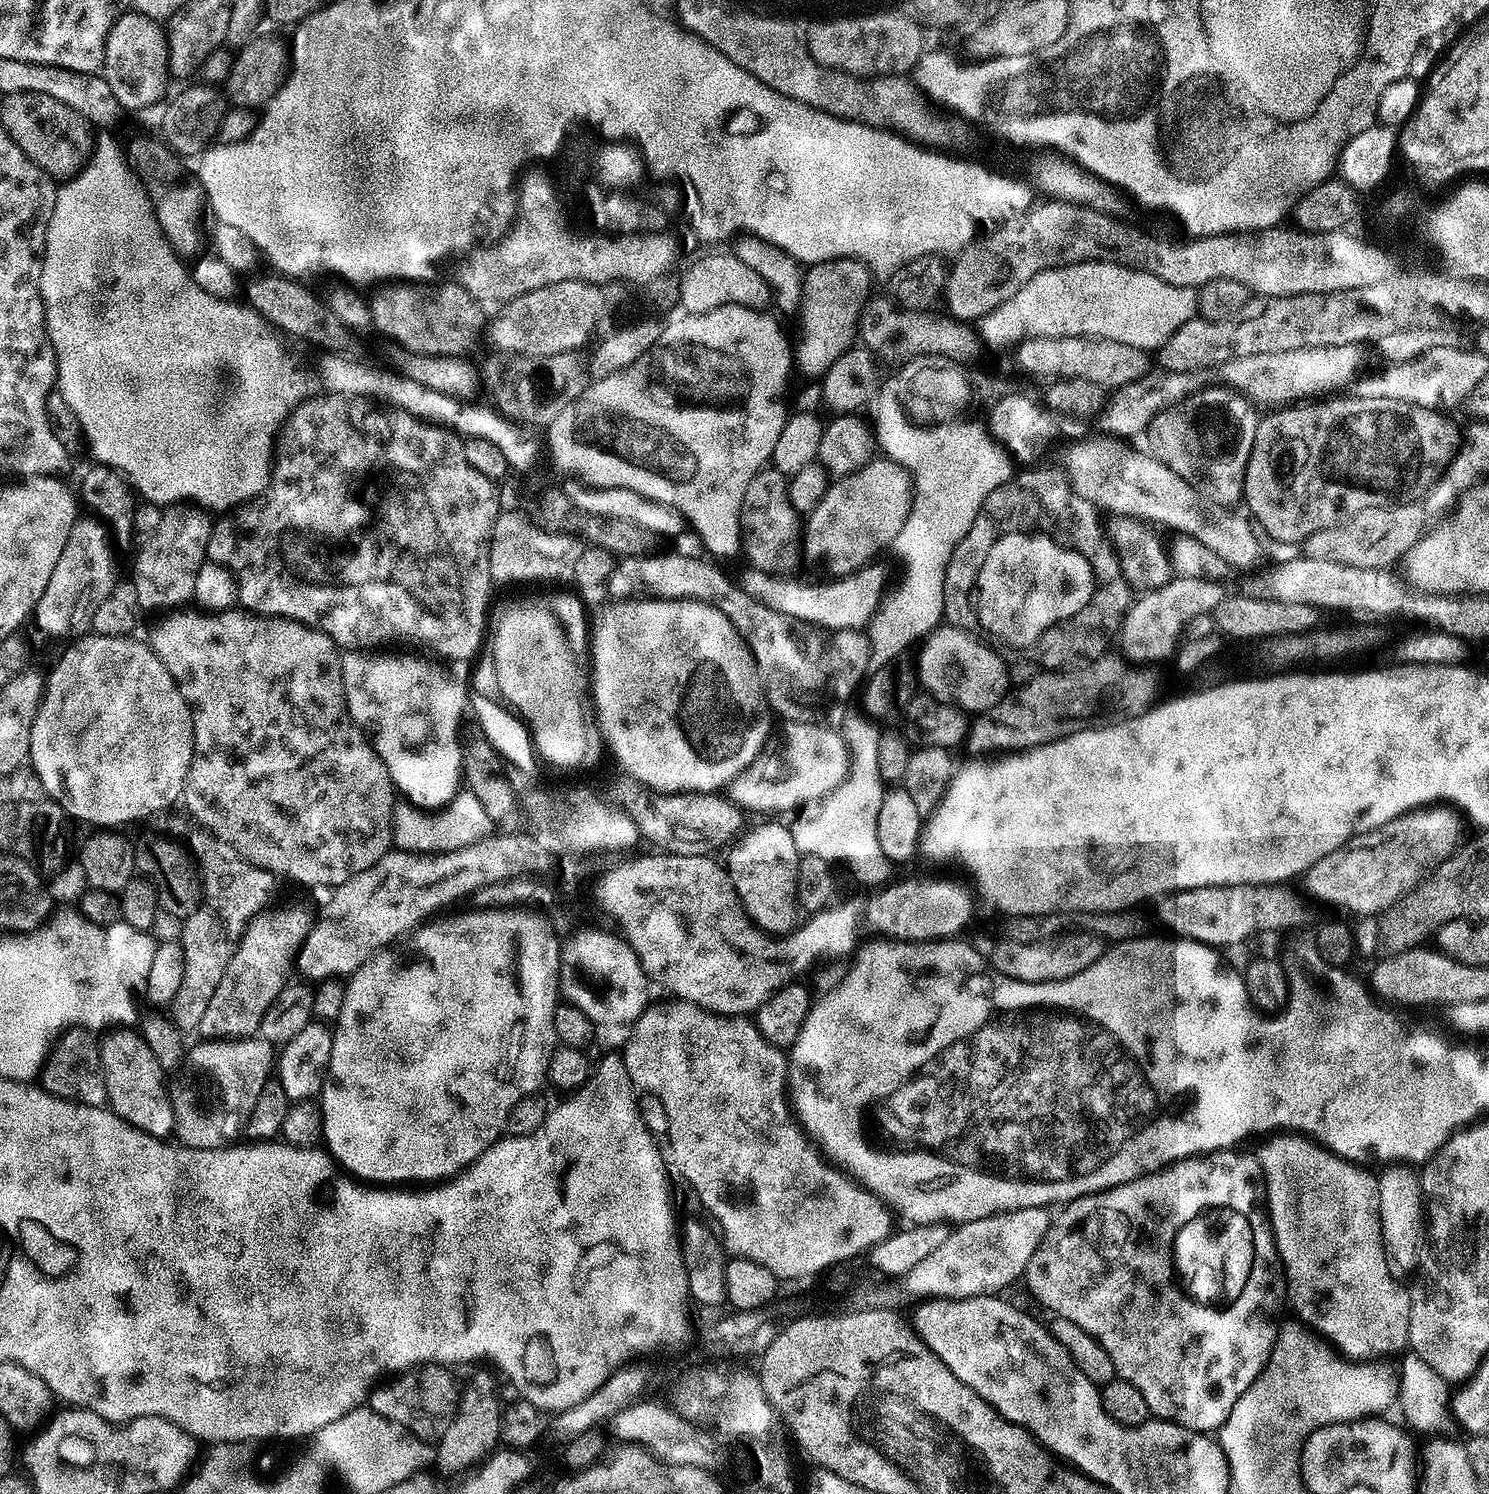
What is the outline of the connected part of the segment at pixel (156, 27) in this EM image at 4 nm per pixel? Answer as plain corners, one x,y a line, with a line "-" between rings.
135,10
123,12
108,35
102,75
110,90
114,90
121,109
148,108
158,103
170,85
168,33
161,21

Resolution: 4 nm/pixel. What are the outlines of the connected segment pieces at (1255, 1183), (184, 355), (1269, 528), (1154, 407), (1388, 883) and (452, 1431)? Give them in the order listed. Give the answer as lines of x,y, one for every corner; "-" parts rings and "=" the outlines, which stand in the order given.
1225,1150
1223,1152
1212,1152
1206,1156
1192,1156
1189,1160
1180,1160
1177,1164
1169,1164
1167,1168
1161,1168
1158,1172
1148,1172
1144,1176
1139,1176
1137,1180
1131,1180
1125,1184
1107,1188
1104,1192
1095,1192
1089,1196
1080,1196
1076,1200
1068,1201
1067,1204
1059,1209
1060,1214
1058,1212
1055,1215
1052,1226
1046,1234
1046,1238
1042,1240
1038,1246
1038,1250
1034,1250
1034,1258
1030,1258
1030,1262
1026,1266
1026,1270
1022,1277
1024,1282
1028,1282
1028,1286
1033,1294
1038,1296
1041,1302
1046,1304
1053,1311
1052,1313
1056,1316
1066,1318
1078,1326
1082,1326
1082,1330
1086,1330
1086,1334
1090,1334
1100,1343
1102,1348
1110,1354
1110,1360
1114,1362
1117,1377
1126,1382
1130,1382
1130,1386
1135,1386
1136,1389
1146,1397
1146,1404
1150,1406
1152,1416
1155,1417
1155,1419
1169,1420
1171,1424
1177,1424
1186,1430
1194,1430
1195,1432
1202,1432
1205,1434
1215,1433
1224,1425
1226,1418
1230,1418
1230,1410
1234,1410
1234,1402
1238,1402
1238,1398
1242,1398
1242,1394
1246,1394
1246,1390
1250,1390
1250,1386
1258,1378
1258,1374
1262,1374
1262,1370
1266,1366
1266,1362
1274,1350
1276,1335
1280,1330
1282,1323
1280,1311
1286,1308
1284,1265
1280,1263
1280,1255
1276,1249
1276,1239
1272,1237
1272,1225
1264,1205
1264,1175
1262,1174
1260,1158
1255,1151
1240,1151
1244,1150
=
100,130
95,133
94,147
91,157
87,164
80,169
79,173
67,182
61,183
56,189
56,205
54,206
54,214
48,223
48,233
46,234
46,246
44,247
44,265
42,266
42,298
44,299
44,324
48,328
48,340
52,343
52,349
56,355
56,382
55,387
62,394
62,398
66,398
66,406
70,406
70,410
74,410
74,414
80,423
83,443
88,444
88,448
92,451
93,461
96,464
104,464
107,468
115,469
121,473
125,480
132,485
133,489
147,503
159,506
167,506
166,504
180,504
183,500
193,500
196,504
201,504
204,508
209,508
215,514
224,514
229,511
228,500
232,500
237,506
243,505
245,502
252,502
263,493
268,486
268,481
272,474
272,465
274,463
274,449
278,443
278,433
281,431
282,425
285,423
286,416
280,412
276,412
276,388
292,388
292,392
300,398
307,397
308,391
312,388
312,380
308,377
308,372
304,368
299,368
292,361
292,356
288,353
288,348
279,340
277,333
266,323
263,316
253,312
247,306
239,308
236,302
232,300
223,300
217,296
206,294
206,290
202,290
202,286
198,286
191,278
179,280
176,276
156,276
156,268
152,265
152,244
148,241
148,220
150,224
150,205
148,195
142,186
142,182
137,178
135,172
128,167
125,157
116,149
116,140
112,137
113,133
108,130
=
1355,394
1349,396
1346,400
1332,400
1329,404
1316,404
1306,408
1286,408
1282,412
1272,412
1269,416
1261,415
1257,419
1254,446
1250,450
1250,462
1246,462
1242,500
1243,503
1248,503
1246,508
1251,519
1260,528
1264,527
1262,532
1265,537
1273,536
1274,539
1281,540
1284,544
1300,546
1306,538
1310,538
1310,534
1318,534
1320,530
1340,524
1351,516
1357,516
1362,510
1389,508
1392,504
1408,504
1412,500
1419,500
1443,476
1444,469
1456,457
1456,450
1462,443
1462,432
1461,429
1456,429
1454,421
1444,417
1447,415
1443,411
1398,402
1398,398
1362,398
=
1150,370
1142,378
1113,389
1107,397
1103,408
1097,413
1099,430
1103,435
1113,438
1128,438
1124,436
1143,435
1152,420
1162,412
1176,405
1195,391
1195,380
1191,373
1166,372
1163,370
=
1429,806
1399,816
1386,826
1347,840
1326,858
1318,858
1302,877
1304,888
1314,899
1353,912
1356,918
1383,914
1423,883
1440,863
1455,855
1462,844
1459,819
1448,806
=
476,1372
468,1381
463,1381
458,1392
456,1415
439,1433
440,1456
438,1458
450,1468
458,1470
478,1464
501,1443
500,1414
502,1403
498,1391
498,1380
488,1372

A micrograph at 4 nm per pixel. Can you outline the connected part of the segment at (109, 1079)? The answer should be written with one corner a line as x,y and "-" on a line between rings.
112,1032
105,1035
105,1040
101,1039
99,1041
100,1046
100,1065
104,1068
104,1081
106,1082
106,1094
108,1099
106,1101
107,1107
111,1108
116,1115
121,1116
127,1124
133,1124
138,1130
142,1130
150,1136
157,1136
159,1138
168,1138
173,1135
176,1131
176,1119
174,1118
174,1110
172,1109
172,1096
170,1095
170,1088
168,1092
168,1084
164,1079
166,1079
165,1070
159,1065
158,1058
155,1056
154,1052
149,1048
148,1044
139,1036
132,1035
132,1032

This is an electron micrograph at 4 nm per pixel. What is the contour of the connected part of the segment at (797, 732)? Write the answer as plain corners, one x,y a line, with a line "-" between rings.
815,719
807,721
784,720
778,731
764,743
764,749
738,774
730,785
730,798
737,805
751,812
792,812
803,804
819,802
836,789
848,777
850,753
843,735
824,724
816,724

